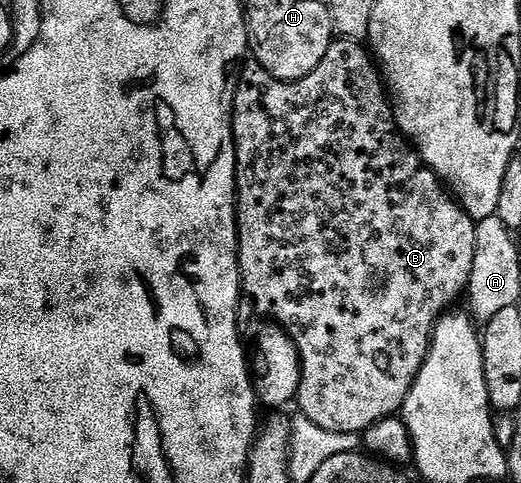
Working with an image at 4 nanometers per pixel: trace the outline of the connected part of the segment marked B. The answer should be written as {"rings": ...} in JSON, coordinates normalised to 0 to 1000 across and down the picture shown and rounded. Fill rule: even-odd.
{"rings":[[[656,77],[653,83],[641,83],[635,99],[628,99],[628,116],[612,124],[612,141],[582,166],[564,170],[539,170],[520,149],[507,145],[499,133],[484,124],[472,126],[464,135],[455,157],[455,188],[447,201],[447,296],[455,308],[455,528],[463,549],[463,598],[468,615],[478,617],[493,631],[493,642],[501,650],[518,650],[522,665],[537,675],[555,692],[557,704],[564,708],[572,735],[578,739],[578,793],[572,799],[566,822],[566,841],[576,857],[597,870],[599,878],[608,878],[614,886],[630,894],[678,896],[699,901],[701,892],[710,890],[722,874],[731,874],[737,865],[752,865],[768,851],[777,836],[777,824],[785,816],[793,789],[800,785],[800,774],[812,762],[812,754],[823,735],[823,714],[831,708],[831,683],[839,677],[839,665],[848,650],[864,640],[862,634],[877,615],[891,611],[900,596],[904,580],[904,555],[912,547],[912,489],[916,487],[916,462],[910,460],[891,431],[885,429],[883,416],[850,383],[839,358],[816,342],[808,321],[781,292],[770,267],[762,261],[762,251],[754,238],[750,205],[743,193],[743,180],[735,168],[735,155],[720,126],[718,114],[691,85]]]}

